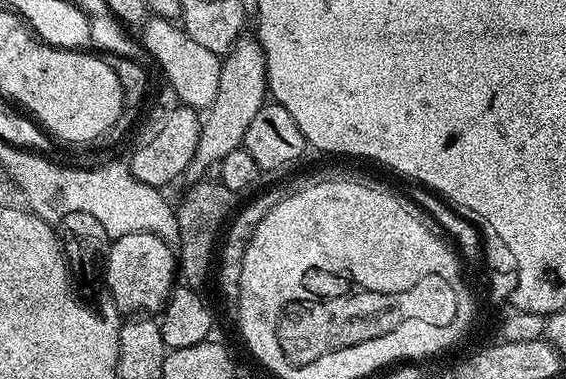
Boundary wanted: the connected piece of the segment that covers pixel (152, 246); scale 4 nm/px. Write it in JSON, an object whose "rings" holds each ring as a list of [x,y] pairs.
{"rings":[[[136,232],[120,236],[109,243],[105,268],[106,290],[111,300],[123,310],[123,315],[150,316],[161,311],[176,285],[176,250],[155,234]]]}

